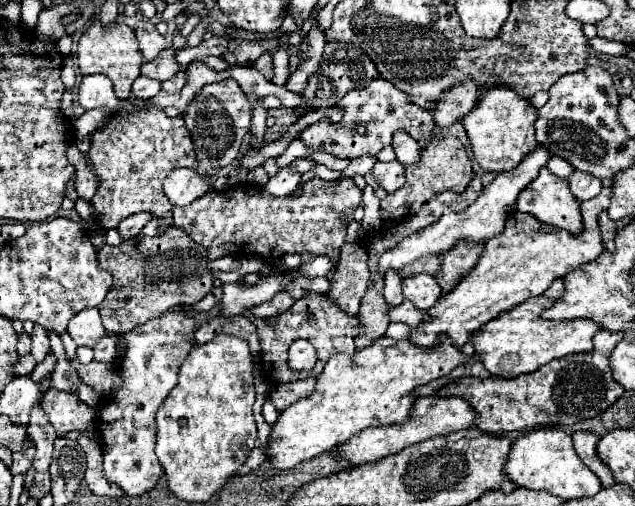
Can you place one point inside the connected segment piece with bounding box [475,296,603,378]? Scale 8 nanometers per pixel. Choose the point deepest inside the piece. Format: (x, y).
(517, 342)

